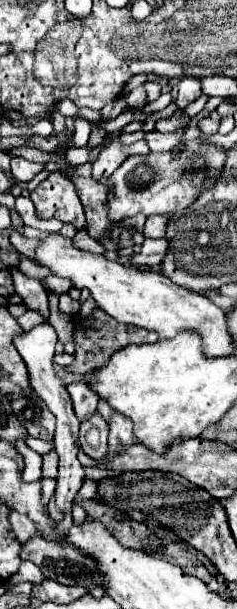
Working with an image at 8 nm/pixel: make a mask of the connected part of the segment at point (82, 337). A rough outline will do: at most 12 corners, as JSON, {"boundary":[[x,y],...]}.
{"boundary":[[100,308],[76,324],[76,358],[88,374],[118,348],[156,342],[154,332],[120,324]]}

